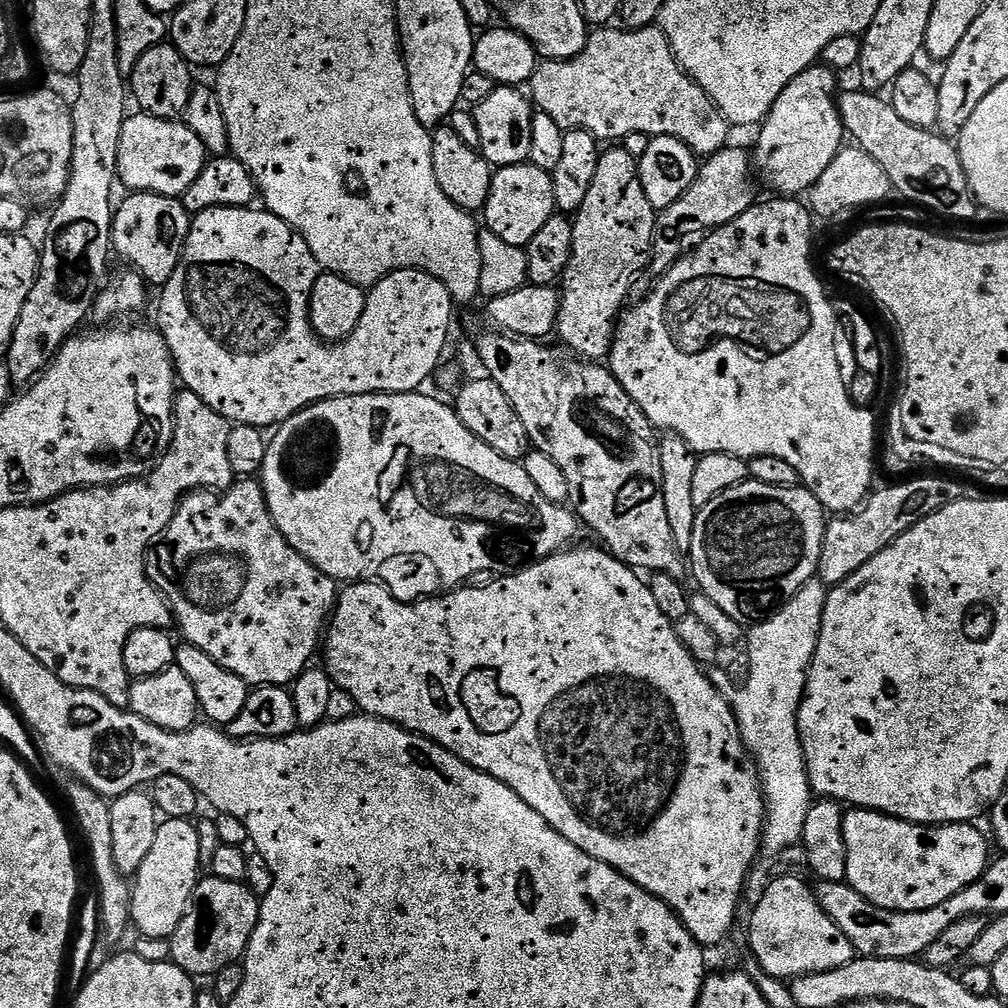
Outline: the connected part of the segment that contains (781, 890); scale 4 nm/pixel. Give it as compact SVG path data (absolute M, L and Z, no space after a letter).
M780 876L765 886L760 901L757 904L755 902L752 908L747 947L752 948L761 970L766 975L777 976L785 982L791 982L798 976L812 976L815 972L838 970L858 956L850 938L846 938L842 930L838 930L834 918L830 918L830 914L826 914L826 910L816 901L813 885L811 883L808 885L806 881L799 880L796 876Z

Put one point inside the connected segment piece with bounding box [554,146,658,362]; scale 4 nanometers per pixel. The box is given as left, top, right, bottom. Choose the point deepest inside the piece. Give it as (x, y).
(613, 229)

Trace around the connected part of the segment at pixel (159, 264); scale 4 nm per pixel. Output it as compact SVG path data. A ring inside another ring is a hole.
M133 192L112 213L112 252L125 260L127 267L140 273L152 286L163 286L174 274L188 237L190 214L175 196L163 196L153 192Z

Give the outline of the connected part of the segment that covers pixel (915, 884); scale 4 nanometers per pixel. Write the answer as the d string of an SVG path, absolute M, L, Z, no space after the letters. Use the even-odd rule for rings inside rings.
M849 807L844 813L844 825L842 826L842 834L846 838L846 874L848 875L846 882L854 890L858 890L858 894L862 894L862 898L874 902L874 906L882 906L886 910L894 910L895 912L930 910L934 906L946 902L954 894L958 894L958 890L970 886L975 880L980 879L984 875L984 871L987 870L990 863L990 855L988 856L990 840L985 833L984 837L976 827L977 825L972 822L967 824L915 824L914 822L906 822L893 816L887 816L884 812L875 812L869 808Z

